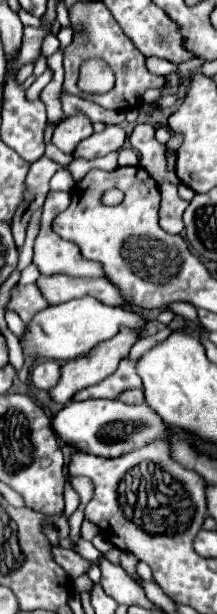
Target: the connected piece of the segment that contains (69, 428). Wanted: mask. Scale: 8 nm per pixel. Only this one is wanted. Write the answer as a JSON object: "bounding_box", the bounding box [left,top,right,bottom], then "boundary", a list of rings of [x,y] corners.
{"bounding_box":[52,400,166,458],"boundary":[[[72,400],[52,418],[52,430],[68,446],[102,458],[114,458],[130,450],[138,450],[150,440],[158,440],[166,434],[166,426],[158,420],[158,416],[154,416],[154,412],[150,412],[146,404],[128,406],[120,400]]]}

